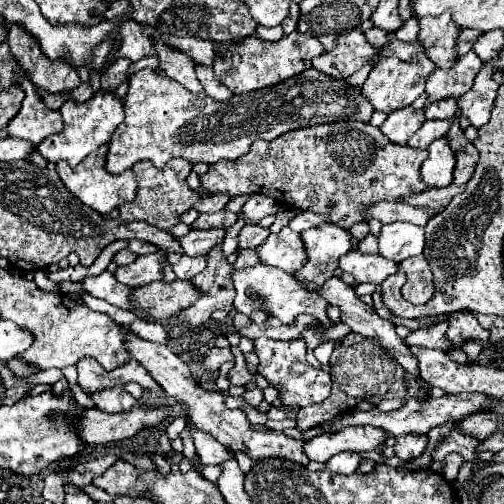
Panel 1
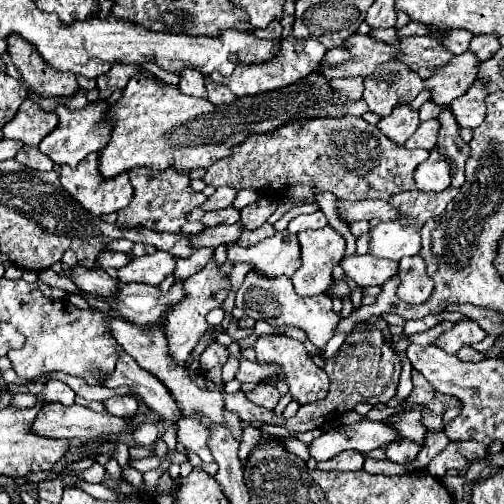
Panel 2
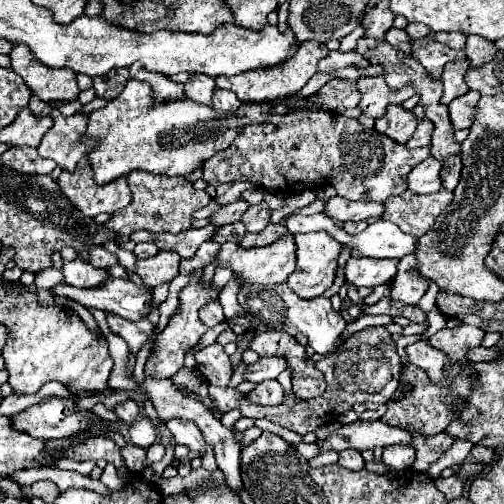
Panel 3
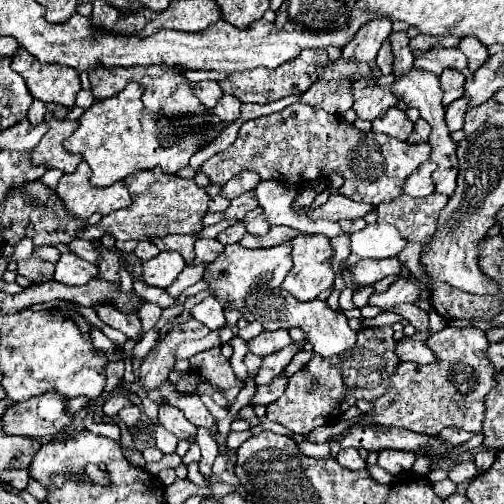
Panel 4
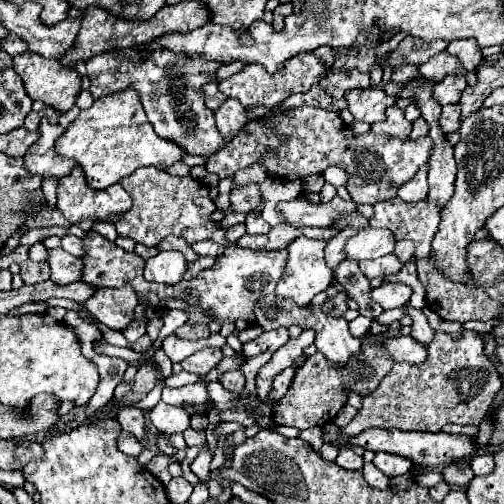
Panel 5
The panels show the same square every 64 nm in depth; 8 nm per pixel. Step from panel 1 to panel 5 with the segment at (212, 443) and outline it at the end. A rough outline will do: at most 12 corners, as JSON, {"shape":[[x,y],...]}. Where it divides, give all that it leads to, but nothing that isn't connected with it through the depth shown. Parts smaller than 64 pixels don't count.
{"shape":[[158,402],[148,420],[164,434],[190,428],[184,408]]}

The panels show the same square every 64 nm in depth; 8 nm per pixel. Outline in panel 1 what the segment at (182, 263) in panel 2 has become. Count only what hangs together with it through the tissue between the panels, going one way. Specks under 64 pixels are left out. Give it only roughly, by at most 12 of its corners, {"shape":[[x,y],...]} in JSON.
{"shape":[[168,254],[178,280],[190,280],[206,268],[206,256]]}

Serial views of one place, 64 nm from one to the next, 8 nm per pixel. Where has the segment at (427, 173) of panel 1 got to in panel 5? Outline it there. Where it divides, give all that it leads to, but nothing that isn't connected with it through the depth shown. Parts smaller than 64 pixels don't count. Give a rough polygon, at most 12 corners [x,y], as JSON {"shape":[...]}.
{"shape":[[426,166],[398,188],[404,202],[420,202],[428,194]]}

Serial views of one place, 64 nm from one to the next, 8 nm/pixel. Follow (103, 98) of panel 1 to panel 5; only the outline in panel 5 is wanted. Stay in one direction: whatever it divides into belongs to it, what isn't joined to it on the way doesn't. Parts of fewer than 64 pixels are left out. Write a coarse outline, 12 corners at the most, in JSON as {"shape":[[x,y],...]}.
{"shape":[[46,118],[24,154],[24,168],[40,178],[64,178],[72,160],[54,152],[62,126]]}

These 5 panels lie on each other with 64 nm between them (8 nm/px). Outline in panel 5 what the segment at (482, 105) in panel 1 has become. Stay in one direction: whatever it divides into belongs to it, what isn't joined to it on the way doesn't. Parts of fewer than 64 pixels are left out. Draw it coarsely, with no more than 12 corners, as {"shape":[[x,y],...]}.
{"shape":[[460,104],[442,106],[440,128],[456,132],[460,128]]}

